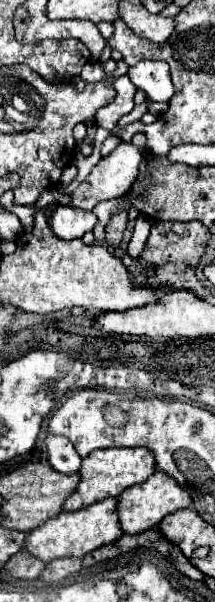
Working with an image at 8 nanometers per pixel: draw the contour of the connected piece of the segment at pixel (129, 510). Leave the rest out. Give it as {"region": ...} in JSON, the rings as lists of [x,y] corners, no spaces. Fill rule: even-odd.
{"region":[[[156,471],[154,475],[150,475],[142,485],[134,485],[130,489],[126,489],[124,493],[118,495],[118,513],[120,513],[120,525],[124,533],[140,533],[146,531],[150,527],[156,527],[166,515],[178,511],[178,509],[186,509],[192,505],[190,493],[178,485],[170,475]]]}

